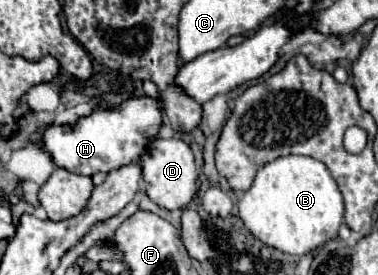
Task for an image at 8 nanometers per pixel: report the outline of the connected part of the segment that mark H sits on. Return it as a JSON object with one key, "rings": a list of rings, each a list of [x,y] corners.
{"rings":[[[141,97],[141,99],[129,99],[121,105],[121,111],[111,111],[111,109],[105,109],[105,111],[93,111],[91,115],[83,117],[77,121],[77,125],[65,129],[65,127],[59,127],[59,125],[51,125],[43,131],[41,135],[41,141],[39,145],[45,147],[51,155],[53,155],[53,161],[55,165],[63,167],[63,169],[69,169],[73,173],[79,173],[79,175],[93,175],[97,171],[109,171],[109,169],[117,169],[117,167],[123,167],[123,165],[129,165],[135,157],[141,155],[149,135],[153,135],[157,129],[161,127],[161,103],[151,99],[151,97]]]}

